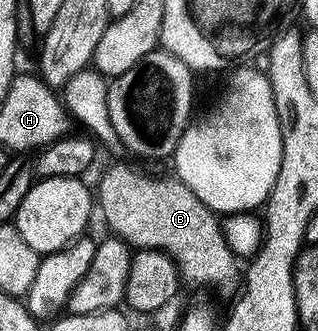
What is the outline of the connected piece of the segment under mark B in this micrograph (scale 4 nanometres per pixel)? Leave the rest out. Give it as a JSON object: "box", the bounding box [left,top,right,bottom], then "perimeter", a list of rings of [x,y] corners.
{"box":[97,166,241,286],"perimeter":[[[111,166],[103,174],[103,179],[97,186],[97,210],[107,221],[110,233],[116,238],[126,242],[136,251],[160,250],[175,261],[176,268],[184,283],[192,282],[195,286],[223,286],[231,282],[235,277],[240,277],[241,270],[235,267],[237,257],[227,243],[224,234],[224,223],[220,215],[209,209],[184,182],[178,177],[154,178],[151,174],[142,174],[131,166]]]}

